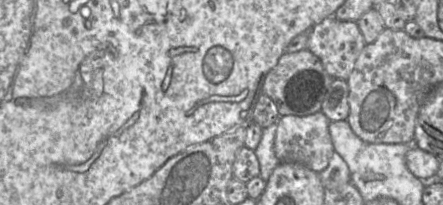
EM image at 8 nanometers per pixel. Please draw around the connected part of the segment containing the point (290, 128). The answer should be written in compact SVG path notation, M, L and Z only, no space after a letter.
M321 111L306 115L280 116L277 121L277 130L274 139L274 152L280 162L302 164L311 170L320 173L329 164L335 152L329 133L329 118Z

